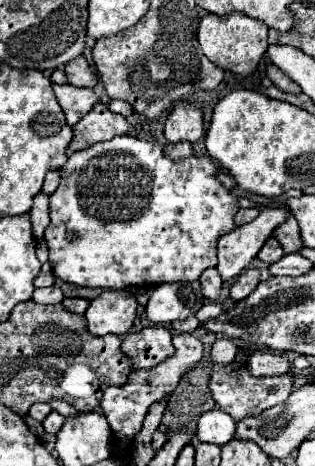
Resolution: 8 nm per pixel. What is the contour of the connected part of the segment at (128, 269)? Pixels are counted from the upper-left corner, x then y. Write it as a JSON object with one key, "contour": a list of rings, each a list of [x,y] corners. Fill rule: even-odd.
{"contour":[[[116,136],[108,142],[92,144],[84,150],[74,152],[68,162],[60,170],[60,186],[50,196],[50,226],[44,232],[44,240],[48,244],[48,260],[52,264],[54,276],[76,286],[88,288],[106,288],[106,290],[124,290],[126,286],[154,286],[162,282],[180,282],[180,280],[198,280],[206,268],[216,266],[216,240],[222,234],[228,234],[234,228],[234,218],[238,212],[236,198],[214,178],[218,166],[210,158],[186,158],[180,162],[172,162],[162,154],[162,146],[152,140],[138,140],[134,136]]]}

